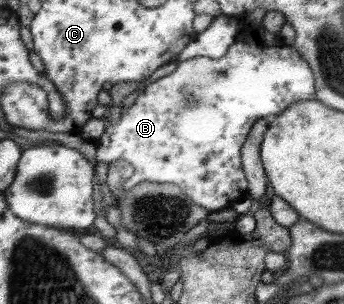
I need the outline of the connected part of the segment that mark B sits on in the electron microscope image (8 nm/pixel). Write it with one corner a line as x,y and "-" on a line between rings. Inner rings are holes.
261,23
248,24
220,59
191,57
177,62
171,73
145,86
134,103
121,112
120,119
95,141
96,163
121,160
132,165
133,175
120,186
125,192
141,182
166,183
176,185
208,213
232,206
247,193
242,153
238,151
242,151
250,127
257,119
283,113
297,101
316,99
314,72
308,66
294,47
284,47
276,34
264,31
-
239,38
246,41
248,47
240,47

